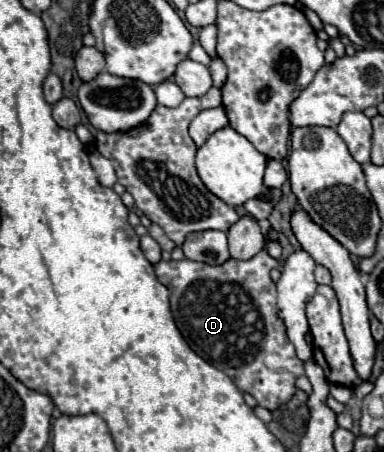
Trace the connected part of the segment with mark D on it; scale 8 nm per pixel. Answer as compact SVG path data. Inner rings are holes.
M262 249L252 259L228 259L222 265L206 265L200 261L158 261L154 271L162 285L170 291L170 307L186 343L210 365L224 371L240 391L250 393L260 407L274 411L288 403L296 393L296 379L304 375L304 363L296 357L294 345L286 335L284 321L276 305L276 283L270 279L270 269L280 267L280 261Z

